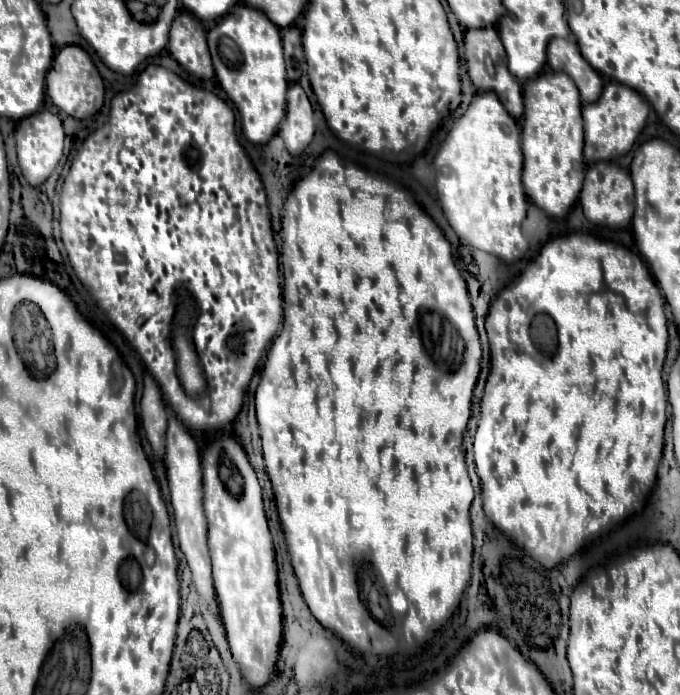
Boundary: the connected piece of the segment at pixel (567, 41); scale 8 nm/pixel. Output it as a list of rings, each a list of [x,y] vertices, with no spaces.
[[[556,38],[548,44],[548,66],[556,72],[566,72],[578,86],[582,102],[588,104],[596,100],[602,92],[602,76],[582,58],[576,40],[572,38]]]

